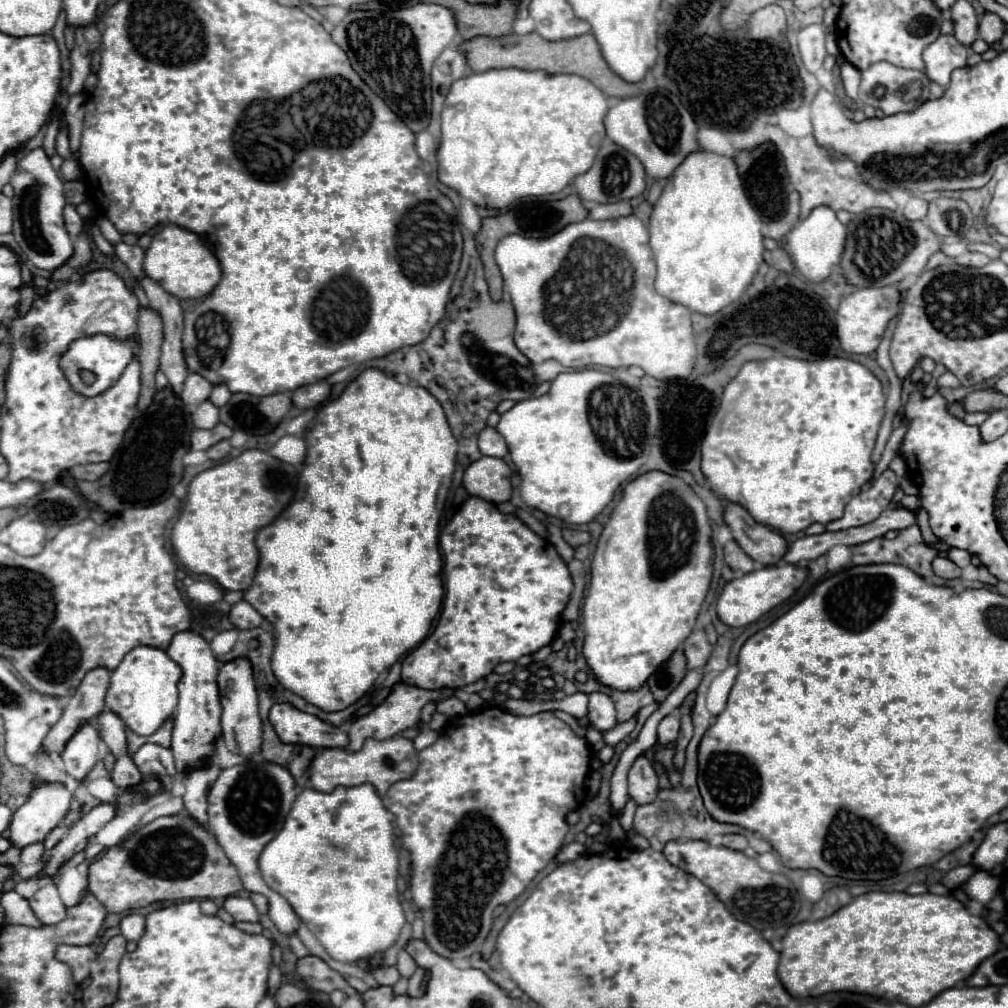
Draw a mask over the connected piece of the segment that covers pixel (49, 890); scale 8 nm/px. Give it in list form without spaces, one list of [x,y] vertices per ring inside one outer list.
[[[54,884],[40,888],[32,896],[30,906],[42,924],[58,924],[62,918],[66,918],[66,906],[62,904],[58,888]]]

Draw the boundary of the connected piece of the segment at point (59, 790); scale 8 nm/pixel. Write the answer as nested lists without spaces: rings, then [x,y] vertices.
[[[34,780],[34,788],[28,794],[28,800],[14,812],[12,822],[10,822],[10,842],[16,844],[18,848],[24,848],[34,842],[42,842],[56,824],[62,822],[66,812],[70,810],[70,800],[72,792],[66,784],[60,782],[44,782],[44,780]]]

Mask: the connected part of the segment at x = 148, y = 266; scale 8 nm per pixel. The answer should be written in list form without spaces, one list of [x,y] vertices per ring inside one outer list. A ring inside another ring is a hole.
[[[168,224],[152,238],[150,248],[146,250],[144,274],[156,282],[162,282],[162,288],[170,290],[170,294],[178,298],[200,298],[214,290],[214,286],[220,282],[222,270],[214,250],[204,242],[202,234],[190,232],[176,224]]]

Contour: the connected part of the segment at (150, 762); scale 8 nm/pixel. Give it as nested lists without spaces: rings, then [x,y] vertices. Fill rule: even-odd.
[[[144,744],[136,754],[132,754],[132,760],[142,774],[150,774],[150,770],[154,770],[154,774],[162,774],[166,790],[172,788],[172,778],[176,776],[176,768],[170,748],[164,748],[160,744]]]

